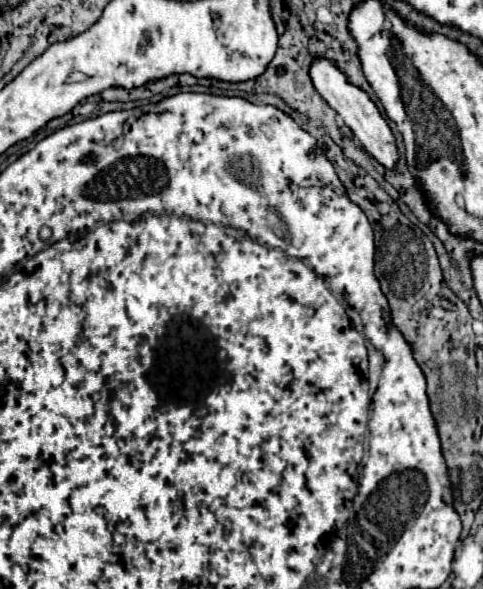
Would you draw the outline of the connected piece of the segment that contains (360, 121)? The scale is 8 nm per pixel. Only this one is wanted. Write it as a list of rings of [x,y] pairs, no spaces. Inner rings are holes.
[[[315,56],[315,60],[311,62],[309,68],[309,76],[313,80],[313,86],[317,88],[317,92],[325,98],[325,102],[343,118],[343,122],[353,130],[355,138],[361,142],[361,146],[385,168],[395,168],[399,162],[399,150],[397,150],[397,142],[395,136],[391,132],[391,128],[387,126],[385,118],[381,116],[381,112],[377,110],[377,106],[373,104],[373,100],[369,98],[369,94],[365,90],[361,90],[359,86],[351,84],[347,80],[347,76],[335,68],[333,60],[327,60],[323,56]]]

